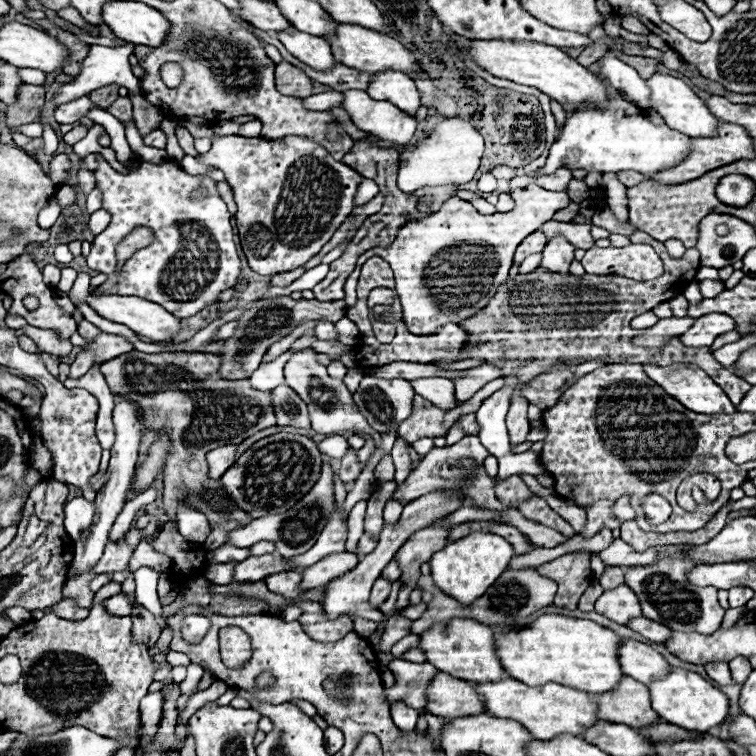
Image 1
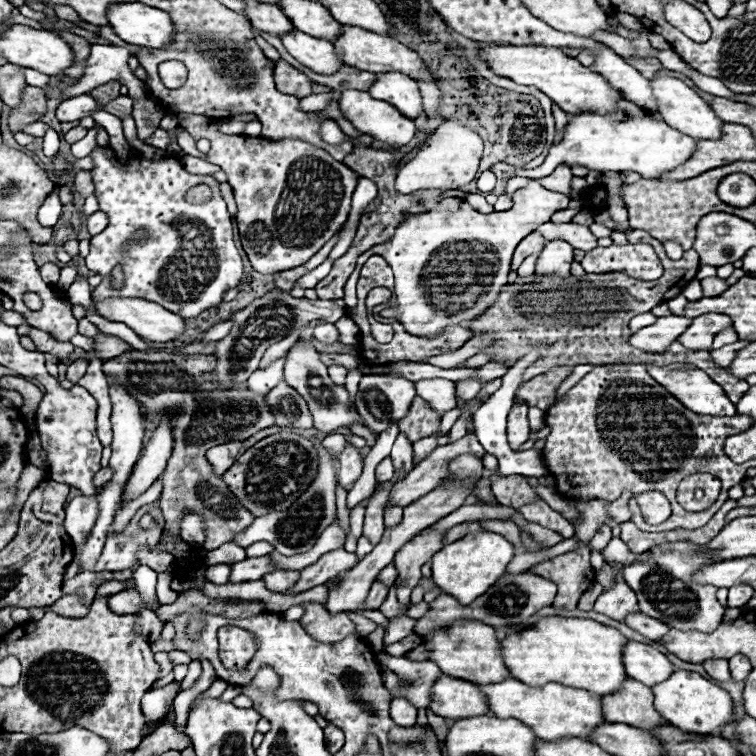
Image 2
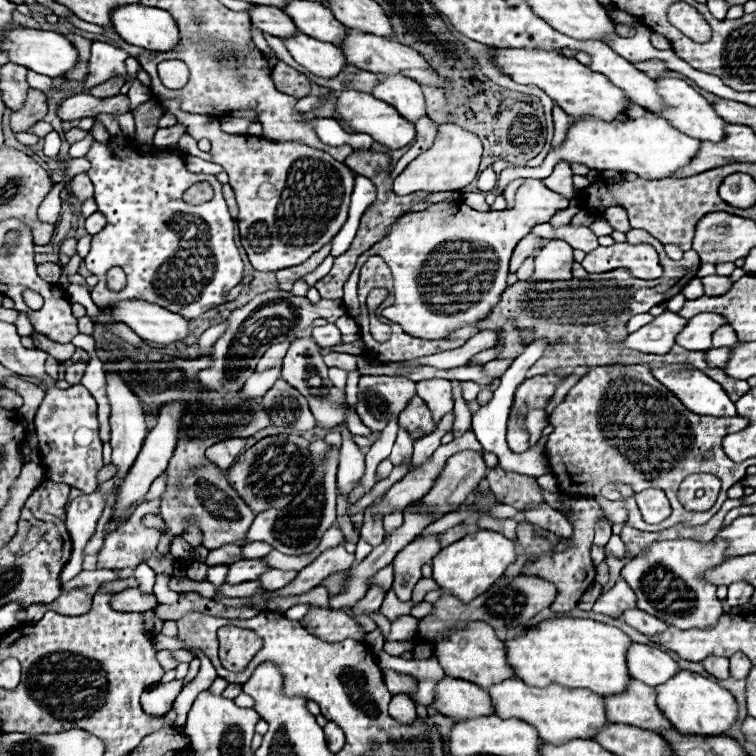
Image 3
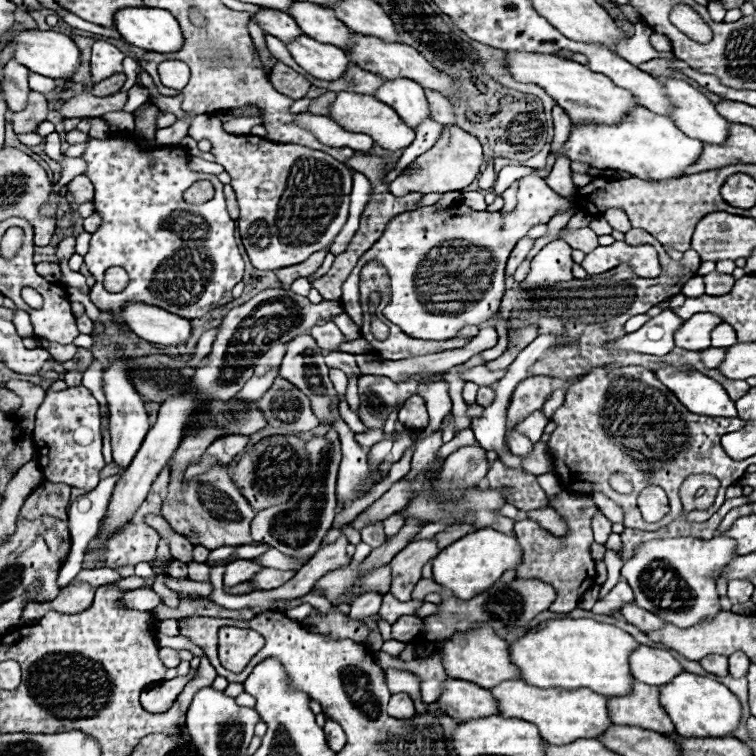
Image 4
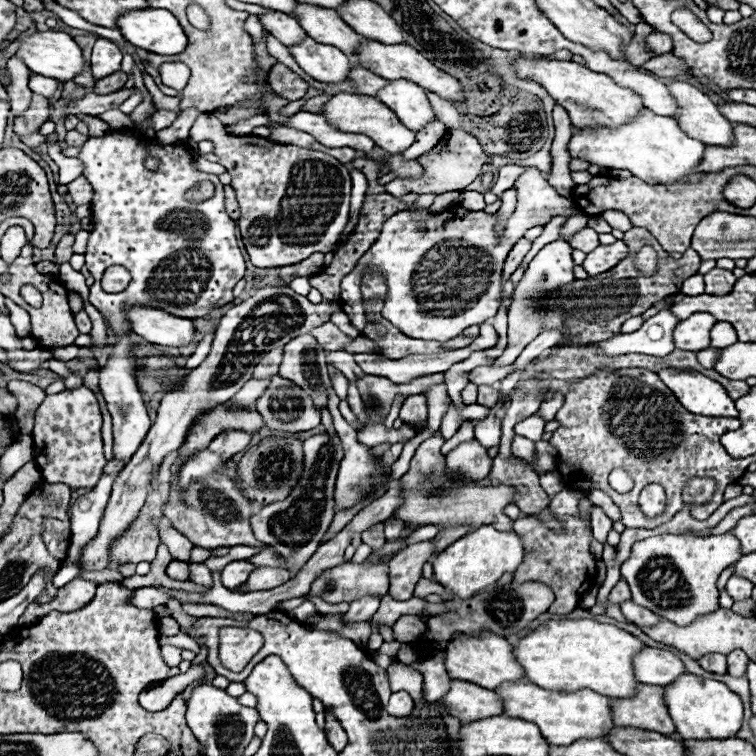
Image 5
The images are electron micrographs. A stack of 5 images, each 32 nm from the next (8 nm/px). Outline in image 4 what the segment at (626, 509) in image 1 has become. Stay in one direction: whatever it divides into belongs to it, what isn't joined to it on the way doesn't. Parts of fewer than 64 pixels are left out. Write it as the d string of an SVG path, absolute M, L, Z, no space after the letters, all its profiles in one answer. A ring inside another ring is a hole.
M600 492L592 494L592 498L594 498L594 502L598 504L598 508L602 510L602 514L604 514L610 522L614 522L614 524L622 524L622 522L624 522L624 510L622 510L620 504L612 502L610 498L606 498L606 496L600 494Z

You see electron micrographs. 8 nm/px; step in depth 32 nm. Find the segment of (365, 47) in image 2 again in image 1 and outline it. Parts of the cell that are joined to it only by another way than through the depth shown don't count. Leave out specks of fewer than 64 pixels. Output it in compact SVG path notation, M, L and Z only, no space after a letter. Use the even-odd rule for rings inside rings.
M338 24L336 32L326 40L332 48L332 54L336 56L336 62L362 70L362 72L380 72L384 68L394 68L394 70L402 70L402 72L408 72L412 68L420 70L420 64L416 62L416 58L410 50L406 50L400 42L396 42L394 38L390 38L386 34L378 34L376 30L368 30L368 28L362 28L356 24Z

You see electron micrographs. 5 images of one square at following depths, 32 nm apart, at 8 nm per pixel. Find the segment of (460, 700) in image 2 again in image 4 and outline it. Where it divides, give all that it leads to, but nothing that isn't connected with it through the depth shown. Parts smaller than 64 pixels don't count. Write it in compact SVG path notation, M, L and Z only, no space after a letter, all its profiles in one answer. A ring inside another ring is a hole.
M448 678L444 682L442 694L436 704L444 714L452 716L456 722L468 722L474 718L498 714L498 704L486 688L456 678Z

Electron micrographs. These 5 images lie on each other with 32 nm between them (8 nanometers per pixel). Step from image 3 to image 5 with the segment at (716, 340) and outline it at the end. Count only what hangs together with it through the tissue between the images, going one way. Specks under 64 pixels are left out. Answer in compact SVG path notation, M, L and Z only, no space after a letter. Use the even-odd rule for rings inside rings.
M718 322L712 328L712 348L726 348L726 346L730 346L734 342L736 342L736 332L734 332L732 324Z

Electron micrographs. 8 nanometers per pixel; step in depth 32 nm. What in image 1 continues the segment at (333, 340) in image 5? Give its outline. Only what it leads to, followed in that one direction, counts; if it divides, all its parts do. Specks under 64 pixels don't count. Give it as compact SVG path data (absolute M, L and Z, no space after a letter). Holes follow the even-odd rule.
M316 320L316 336L320 340L336 340L334 336L334 324L332 322L326 322L326 320Z

